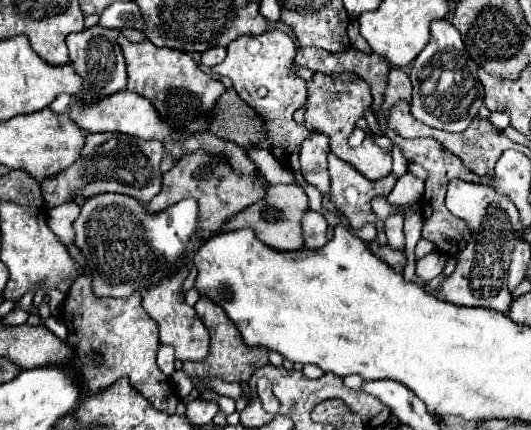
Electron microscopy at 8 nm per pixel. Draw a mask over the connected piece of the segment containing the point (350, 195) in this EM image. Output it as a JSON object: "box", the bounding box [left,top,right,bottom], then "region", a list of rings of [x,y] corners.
{"box":[328,154,396,246],"region":[[[334,154],[328,156],[328,172],[330,172],[330,182],[332,182],[332,200],[336,204],[336,208],[348,218],[352,230],[360,230],[364,224],[374,224],[376,230],[378,230],[378,236],[376,236],[376,244],[378,246],[384,246],[388,244],[386,242],[386,234],[384,234],[384,222],[376,218],[376,214],[372,212],[370,208],[370,200],[374,196],[388,196],[396,184],[396,176],[394,174],[388,174],[386,178],[380,178],[380,180],[368,180],[364,178],[356,168],[352,168],[348,162],[342,162],[340,158],[336,158]]]}

